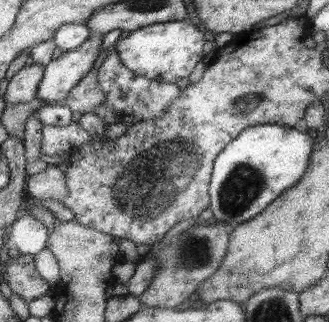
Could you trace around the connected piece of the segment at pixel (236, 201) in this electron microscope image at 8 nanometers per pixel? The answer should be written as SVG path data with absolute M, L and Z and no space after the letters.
M277 124L246 128L219 153L210 183L210 205L213 221L236 228L254 219L275 197L294 187L306 175L313 155L313 139L297 127Z

